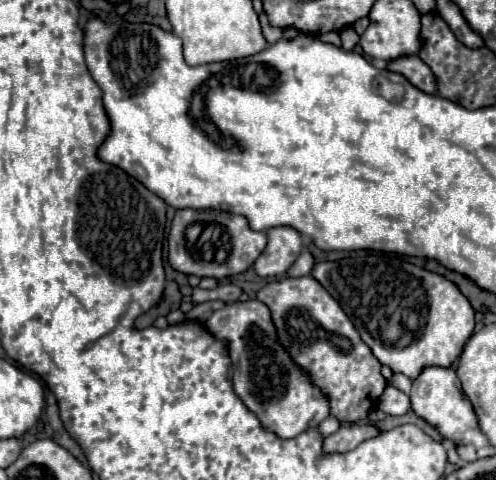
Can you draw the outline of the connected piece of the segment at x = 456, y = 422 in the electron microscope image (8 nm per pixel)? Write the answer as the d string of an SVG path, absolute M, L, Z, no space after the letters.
M425 368L419 378L413 380L413 390L411 390L411 408L413 412L427 420L431 426L435 426L441 434L443 440L451 440L455 446L469 444L469 432L477 430L477 414L473 412L471 400L463 394L461 382L455 374L453 368Z

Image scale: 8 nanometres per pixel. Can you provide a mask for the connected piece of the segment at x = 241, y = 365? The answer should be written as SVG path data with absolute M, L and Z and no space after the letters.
M259 300L231 302L225 308L215 310L205 322L207 330L227 344L231 358L233 388L243 404L253 412L261 426L283 440L295 438L309 428L317 428L329 416L327 398L311 384L309 376L303 374L277 344L277 334L271 324L269 308Z

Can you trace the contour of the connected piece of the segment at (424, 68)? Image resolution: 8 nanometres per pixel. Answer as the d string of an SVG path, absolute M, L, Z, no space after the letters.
M417 54L389 60L387 62L387 68L391 72L403 74L415 88L419 88L419 90L423 90L427 94L433 94L437 90L435 88L435 76L433 76L431 68Z

